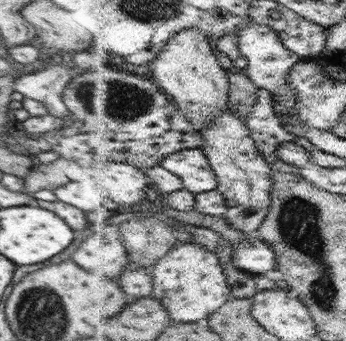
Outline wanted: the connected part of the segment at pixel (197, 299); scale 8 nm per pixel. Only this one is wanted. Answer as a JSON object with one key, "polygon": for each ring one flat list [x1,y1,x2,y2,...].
{"polygon":[[181,241,170,254,162,258,154,271,156,297,170,307,170,313,178,321,200,321,214,315,220,307,234,299,229,275,224,271,220,256,209,247,196,242]]}

